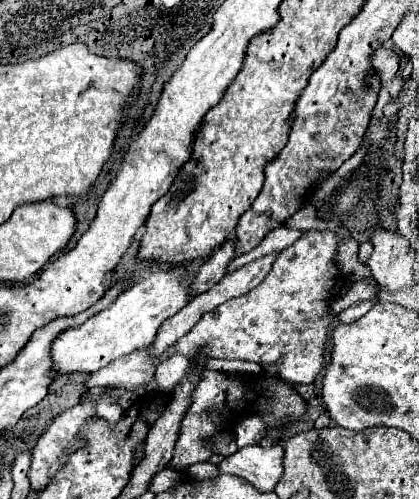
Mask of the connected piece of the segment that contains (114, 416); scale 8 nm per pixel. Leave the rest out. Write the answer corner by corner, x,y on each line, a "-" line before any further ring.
104,394
100,403
96,407
96,411
100,417
103,417
111,423
111,427
121,419
122,408
115,402
113,397

